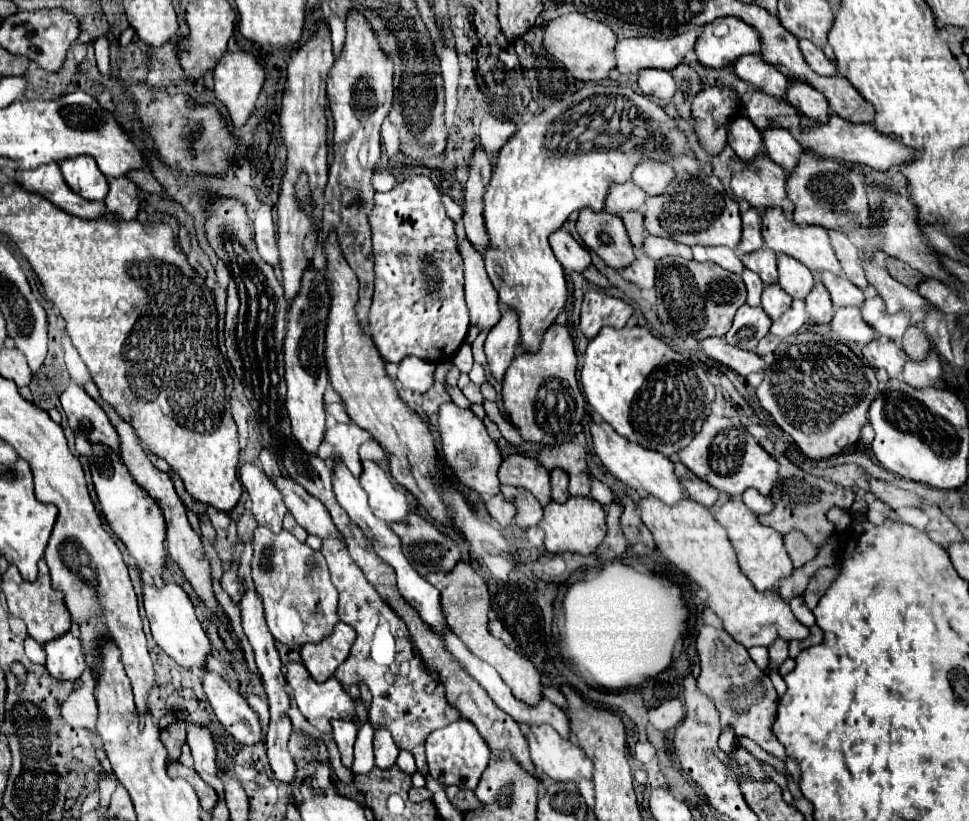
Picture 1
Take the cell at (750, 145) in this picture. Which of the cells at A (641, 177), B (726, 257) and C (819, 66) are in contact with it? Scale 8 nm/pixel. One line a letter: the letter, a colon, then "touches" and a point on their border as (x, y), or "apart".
A: apart
B: apart
C: apart

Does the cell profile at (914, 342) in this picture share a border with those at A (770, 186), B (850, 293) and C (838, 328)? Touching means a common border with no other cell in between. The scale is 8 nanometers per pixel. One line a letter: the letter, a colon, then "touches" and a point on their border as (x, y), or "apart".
A: apart
B: apart
C: apart

